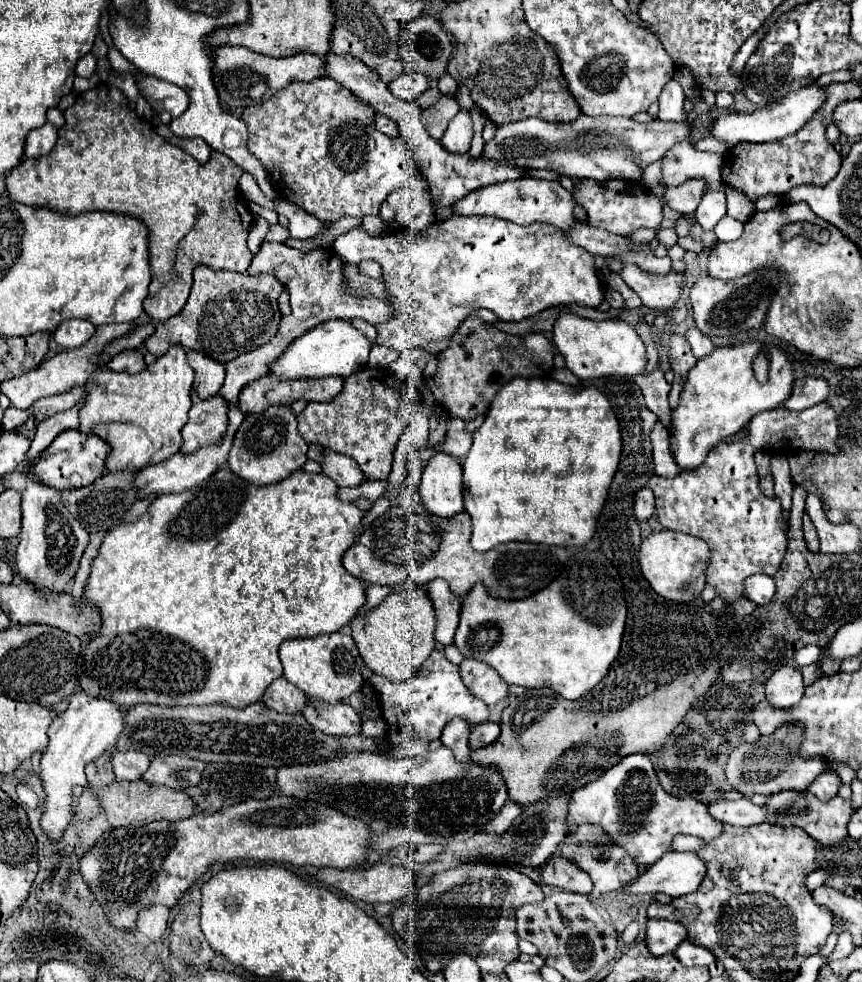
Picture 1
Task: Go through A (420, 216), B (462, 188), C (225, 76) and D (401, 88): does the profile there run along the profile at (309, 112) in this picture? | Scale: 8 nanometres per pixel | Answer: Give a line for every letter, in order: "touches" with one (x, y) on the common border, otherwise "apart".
A: touches (411, 180)
B: touches (351, 92)
C: touches (282, 89)
D: apart

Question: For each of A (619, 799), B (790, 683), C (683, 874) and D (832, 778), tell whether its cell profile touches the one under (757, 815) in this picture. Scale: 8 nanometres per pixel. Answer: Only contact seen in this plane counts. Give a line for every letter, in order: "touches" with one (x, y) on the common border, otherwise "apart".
A: touches (711, 815)
B: apart
C: apart
D: apart

